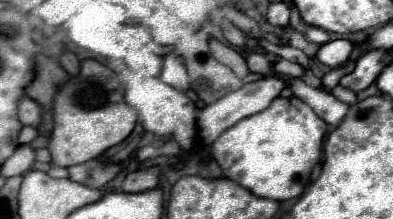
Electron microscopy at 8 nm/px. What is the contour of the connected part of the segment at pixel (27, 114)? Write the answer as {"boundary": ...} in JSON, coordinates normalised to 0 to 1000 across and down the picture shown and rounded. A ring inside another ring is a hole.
{"boundary":[[[61,438],[51,466],[46,466],[46,539],[56,566],[71,566],[71,575],[92,575],[102,557],[102,484]]]}

